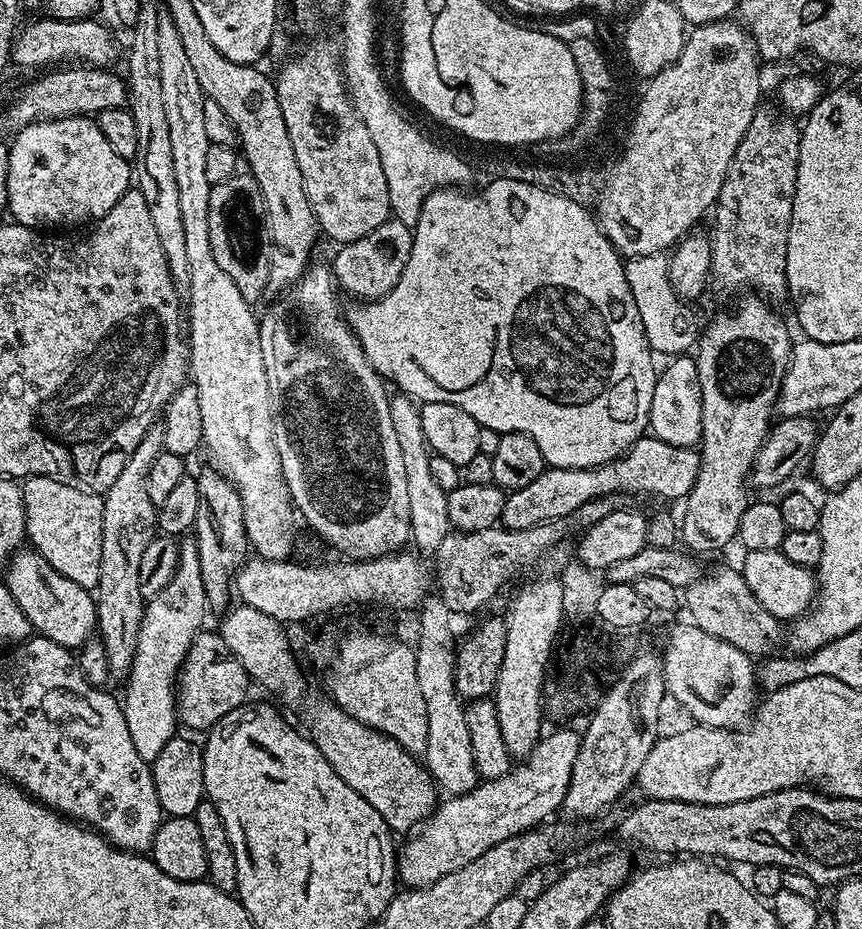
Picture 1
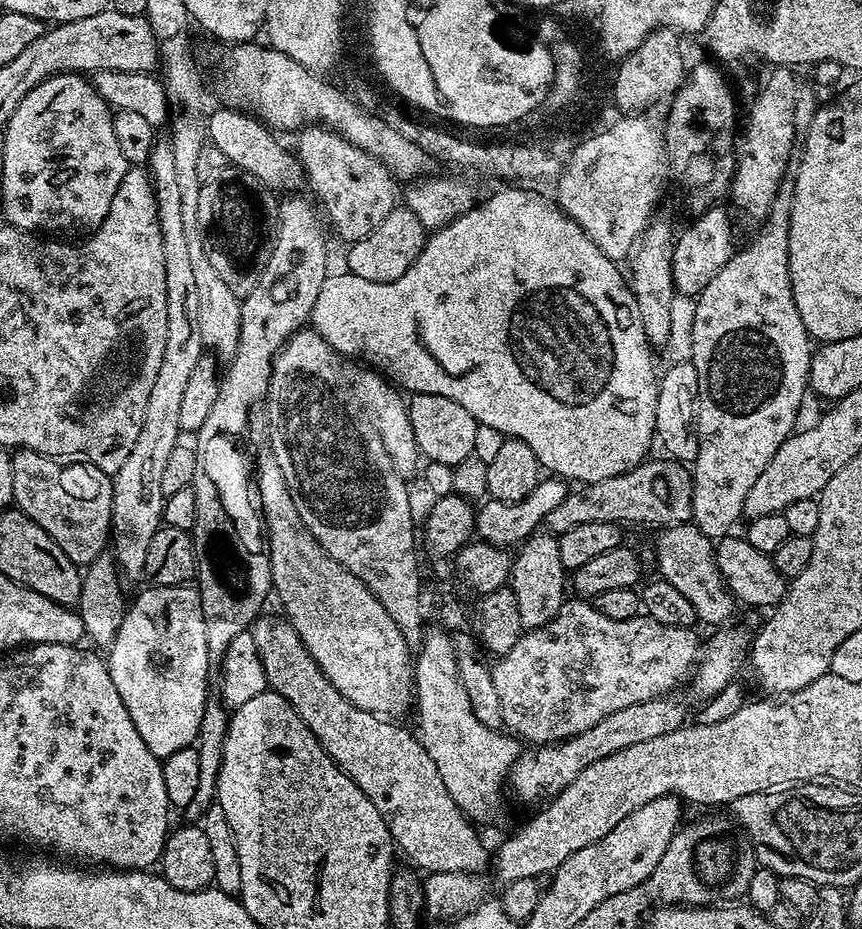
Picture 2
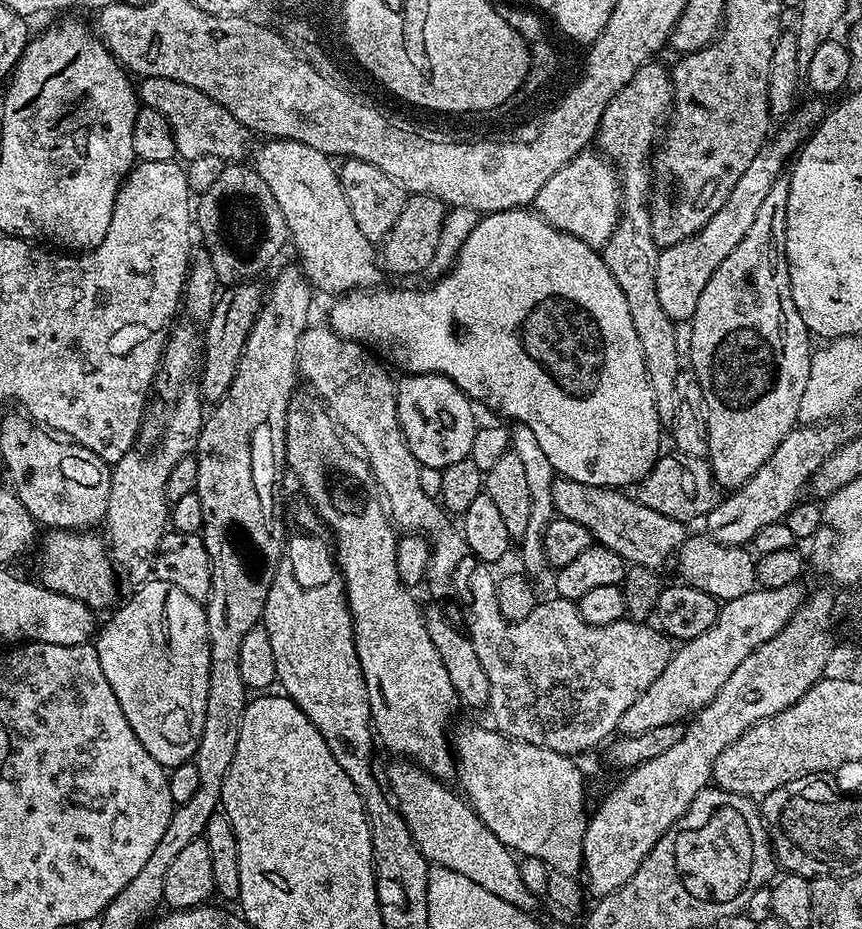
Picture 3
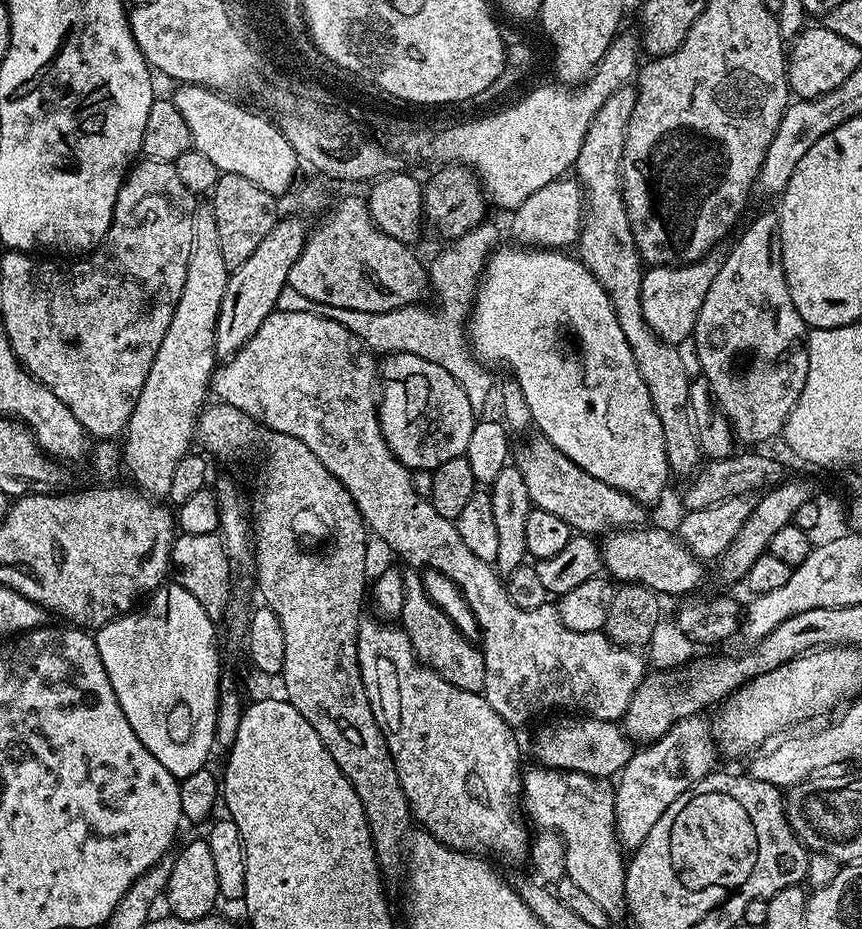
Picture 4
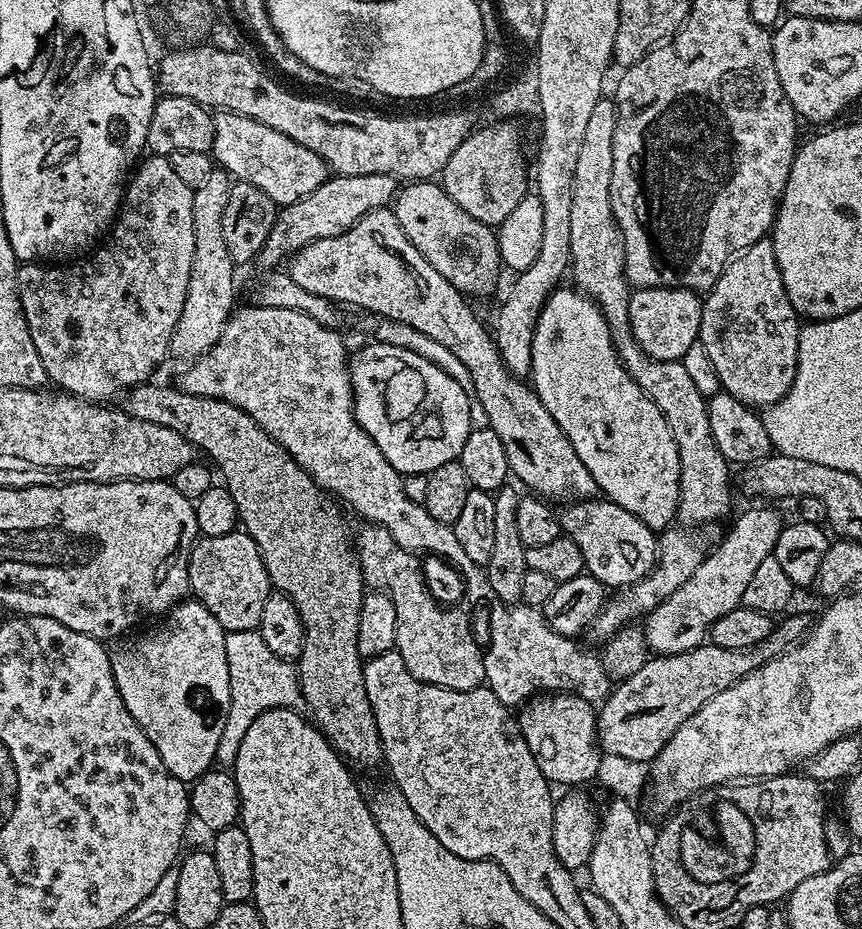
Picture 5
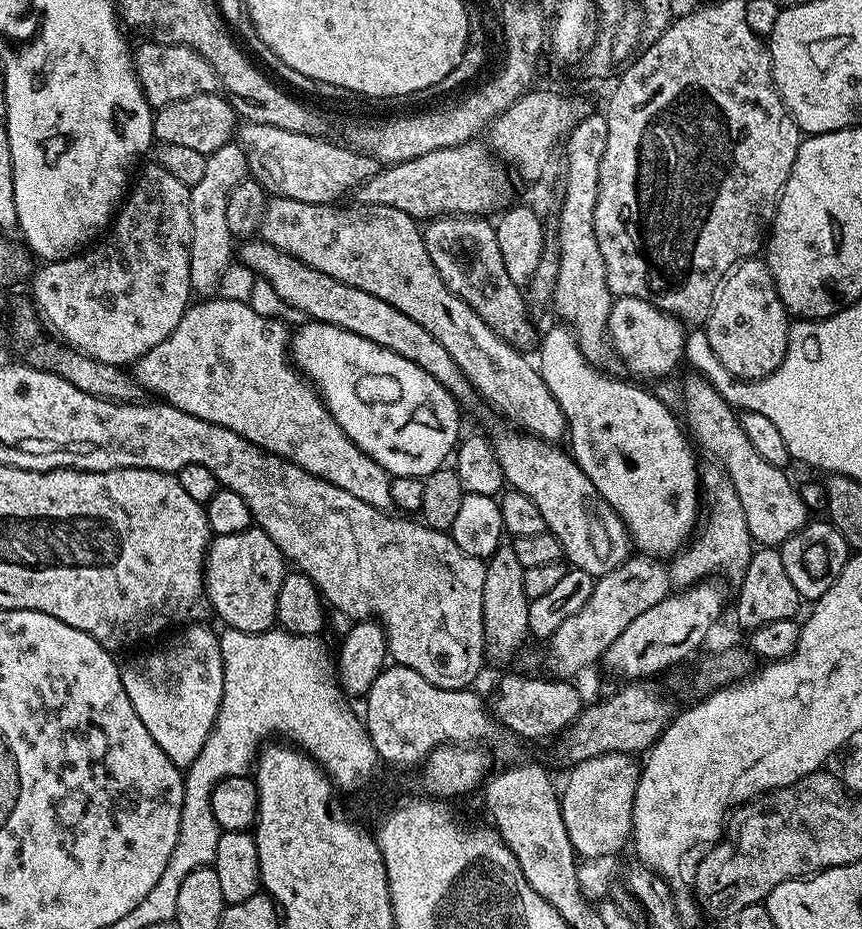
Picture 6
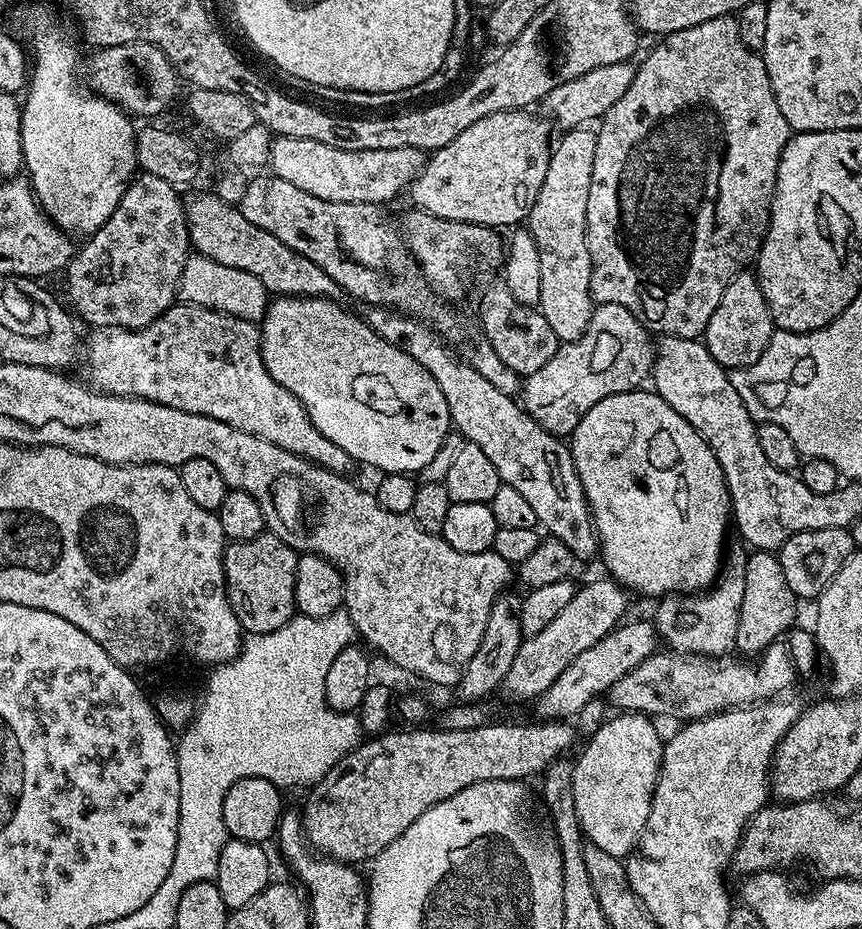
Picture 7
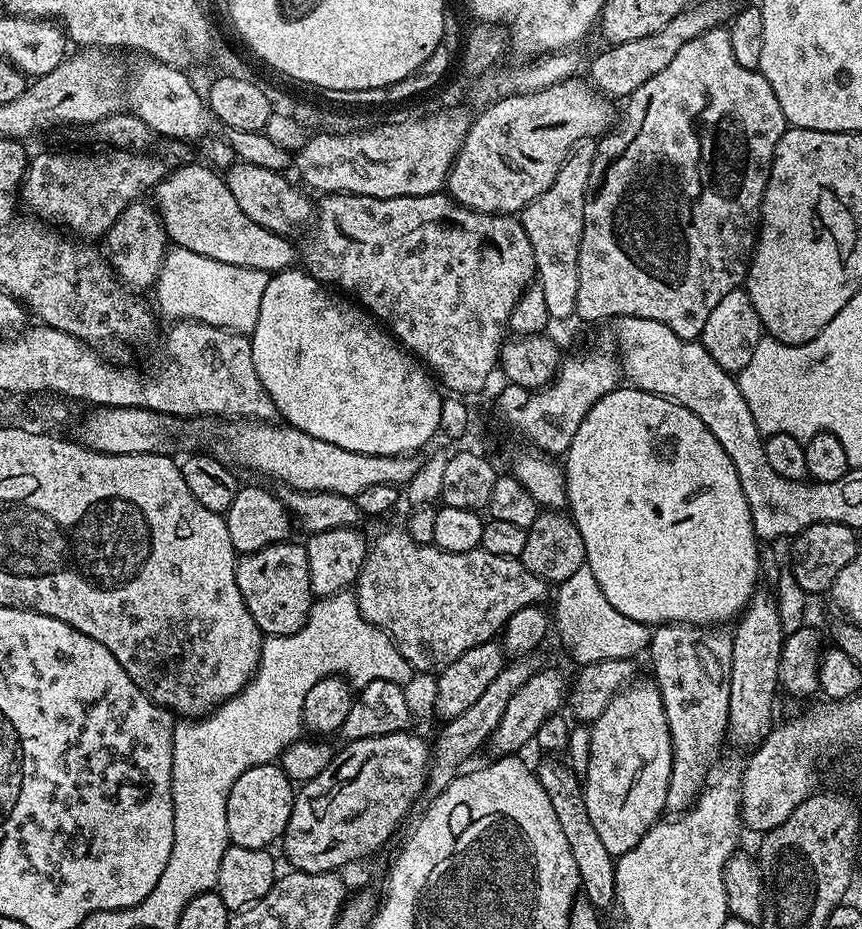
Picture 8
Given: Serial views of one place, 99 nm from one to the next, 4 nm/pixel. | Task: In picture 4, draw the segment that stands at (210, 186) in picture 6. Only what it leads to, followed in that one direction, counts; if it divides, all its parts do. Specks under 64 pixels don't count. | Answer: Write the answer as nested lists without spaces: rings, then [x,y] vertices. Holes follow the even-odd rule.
[[[197,207],[194,214],[194,242],[190,250],[190,262],[186,266],[186,282],[182,285],[182,298],[178,298],[178,306],[174,306],[174,318],[170,318],[170,326],[166,326],[166,338],[162,338],[162,346],[158,346],[158,354],[154,354],[154,362],[150,366],[150,374],[146,374],[146,382],[142,382],[142,394],[138,394],[138,402],[130,414],[130,422],[124,431],[124,444],[122,443],[122,464],[125,471],[132,476],[133,485],[138,487],[145,495],[152,498],[166,498],[170,492],[171,475],[182,457],[189,453],[190,442],[194,440],[196,431],[196,419],[206,407],[206,401],[210,396],[210,385],[212,382],[212,373],[218,367],[218,357],[216,347],[214,346],[214,330],[218,326],[218,310],[222,306],[222,294],[226,294],[226,282],[228,281],[229,268],[226,261],[222,258],[222,246],[218,243],[218,226],[214,222],[214,214],[211,207]]]

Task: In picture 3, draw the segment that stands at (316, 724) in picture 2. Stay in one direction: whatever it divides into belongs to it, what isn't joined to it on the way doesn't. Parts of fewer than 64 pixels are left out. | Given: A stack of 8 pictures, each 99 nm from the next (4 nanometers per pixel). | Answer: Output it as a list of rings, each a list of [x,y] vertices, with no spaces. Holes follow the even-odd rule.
[[[411,762],[396,763],[400,764],[388,768],[386,784],[396,809],[402,814],[406,826],[410,826],[410,834],[429,865],[454,870],[470,878],[470,882],[478,882],[482,890],[490,890],[490,894],[531,913],[532,907],[538,904],[538,897],[526,890],[526,882],[522,882],[520,873],[520,860],[512,849],[494,838],[467,799],[460,794],[455,796],[447,783],[429,776],[423,768]]]

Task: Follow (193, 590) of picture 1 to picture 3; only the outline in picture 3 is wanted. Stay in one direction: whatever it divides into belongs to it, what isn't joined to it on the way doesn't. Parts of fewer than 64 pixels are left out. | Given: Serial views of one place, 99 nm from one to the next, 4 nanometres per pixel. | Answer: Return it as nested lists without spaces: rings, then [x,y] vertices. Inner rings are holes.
[[[149,578],[132,594],[128,604],[121,603],[105,624],[103,621],[95,637],[94,647],[98,654],[98,662],[102,662],[102,674],[106,674],[110,690],[114,690],[114,698],[118,698],[122,714],[126,714],[126,722],[130,722],[134,734],[138,734],[138,742],[146,746],[150,758],[157,760],[165,770],[171,770],[180,764],[189,763],[195,757],[198,738],[202,734],[206,694],[210,682],[206,608],[201,601],[178,590],[178,586],[170,586],[170,582],[162,582],[155,578]]]

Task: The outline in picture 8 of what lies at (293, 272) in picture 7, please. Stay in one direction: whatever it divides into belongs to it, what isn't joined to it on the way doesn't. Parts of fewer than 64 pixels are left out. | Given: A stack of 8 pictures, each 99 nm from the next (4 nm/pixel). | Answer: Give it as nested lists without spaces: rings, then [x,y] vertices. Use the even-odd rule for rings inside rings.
[[[207,163],[184,164],[181,168],[173,167],[168,175],[154,189],[154,207],[160,213],[160,221],[164,223],[164,233],[175,247],[194,250],[194,254],[202,254],[206,258],[214,258],[214,262],[230,262],[230,266],[246,266],[250,270],[262,270],[269,274],[283,272],[297,263],[298,252],[292,248],[292,240],[280,236],[276,232],[266,230],[266,226],[258,226],[242,214],[238,202],[234,202],[234,194],[230,194],[228,181],[217,169]]]

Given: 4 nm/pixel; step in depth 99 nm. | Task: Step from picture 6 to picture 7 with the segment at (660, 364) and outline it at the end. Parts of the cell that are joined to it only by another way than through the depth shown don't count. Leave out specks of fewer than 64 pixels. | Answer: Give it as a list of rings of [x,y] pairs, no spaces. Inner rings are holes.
[[[596,304],[592,309],[592,317],[586,326],[586,330],[582,334],[582,338],[577,340],[569,340],[561,343],[559,350],[554,354],[554,358],[550,358],[550,362],[546,362],[546,366],[542,366],[542,370],[534,370],[534,374],[523,377],[522,387],[518,392],[518,400],[524,411],[530,414],[530,418],[534,418],[534,422],[538,422],[538,426],[542,426],[550,434],[561,438],[571,437],[576,431],[578,422],[582,422],[582,418],[586,418],[586,414],[590,410],[590,406],[594,406],[598,402],[602,402],[602,398],[610,398],[614,394],[622,394],[623,392],[634,392],[641,387],[643,380],[647,381],[652,374],[652,364],[656,360],[656,350],[654,340],[651,340],[649,329],[646,327],[643,319],[637,313],[626,310],[626,306],[618,306],[617,304]]]

